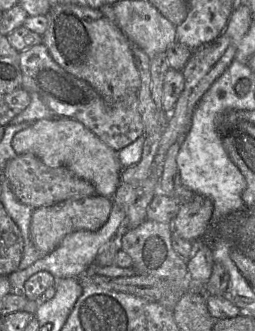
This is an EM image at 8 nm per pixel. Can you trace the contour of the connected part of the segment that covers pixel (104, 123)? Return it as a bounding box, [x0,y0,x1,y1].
[19,43,145,152]

